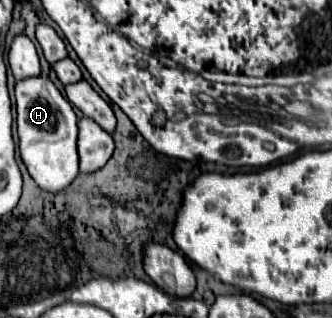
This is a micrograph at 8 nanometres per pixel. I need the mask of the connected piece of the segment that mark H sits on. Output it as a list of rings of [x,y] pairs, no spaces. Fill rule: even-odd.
[[[44,76],[16,82],[16,110],[18,110],[18,138],[20,158],[28,168],[32,180],[46,192],[62,192],[78,176],[78,118],[72,104],[58,92],[58,88]]]

